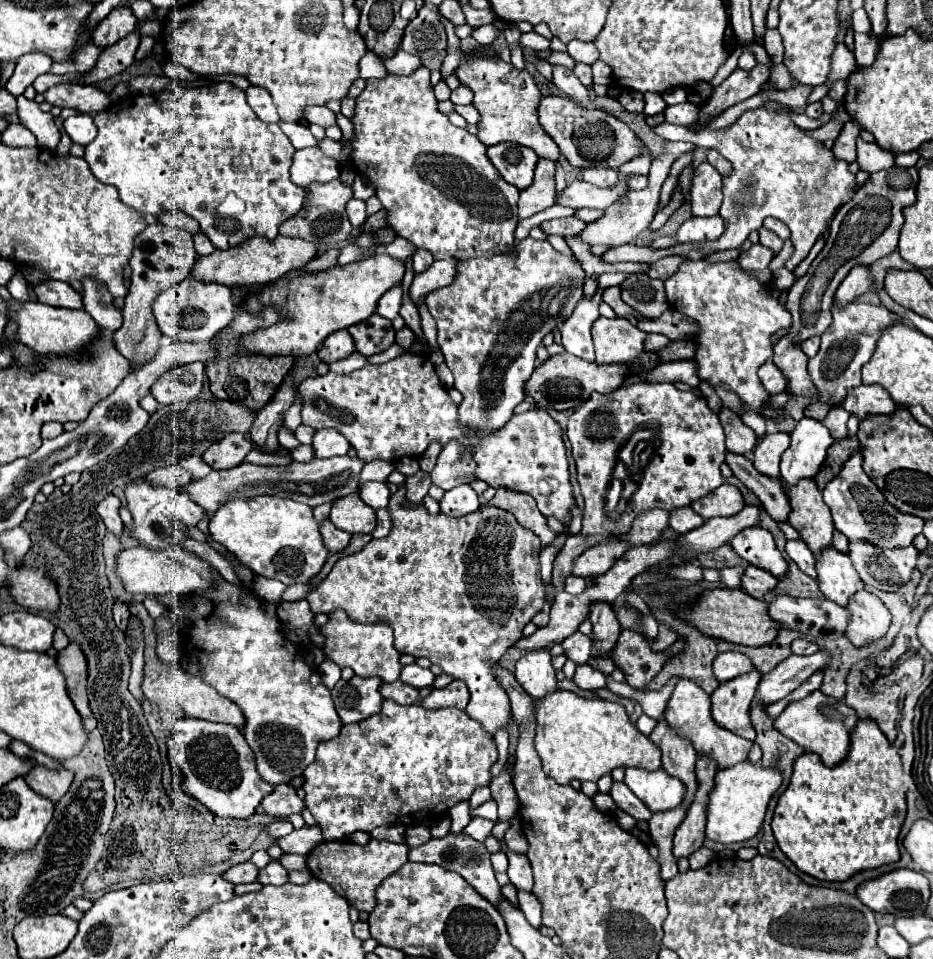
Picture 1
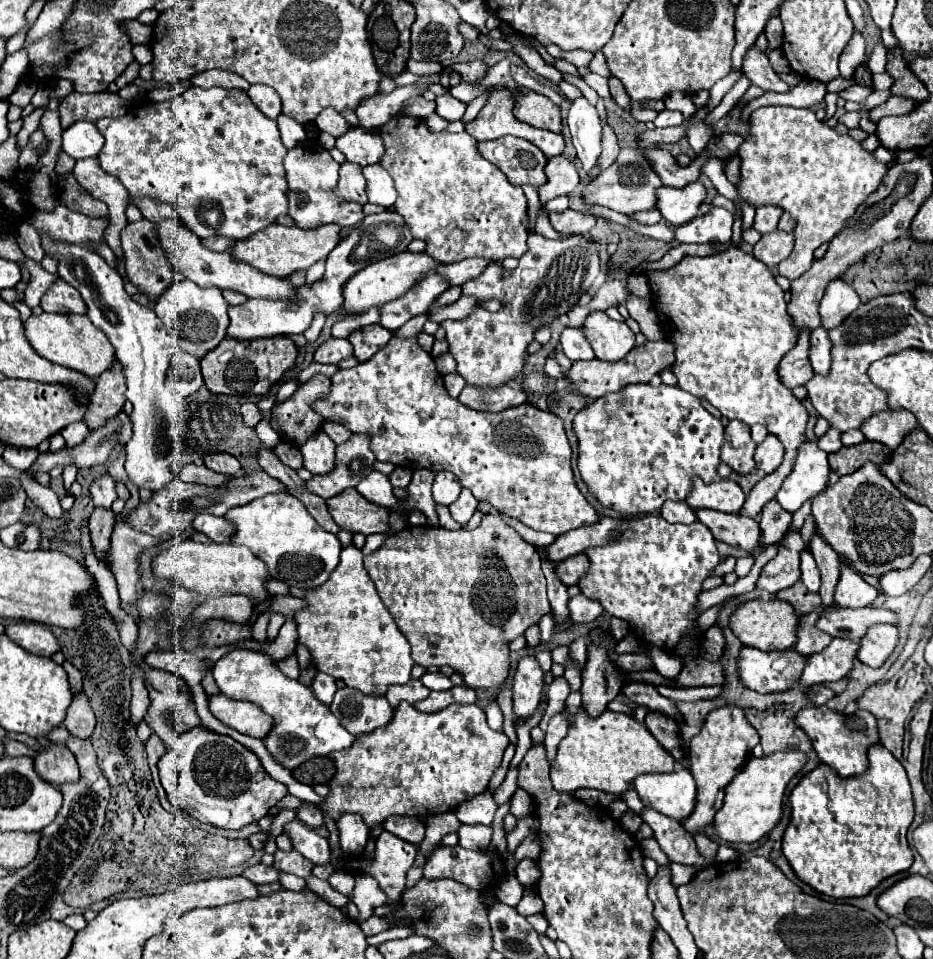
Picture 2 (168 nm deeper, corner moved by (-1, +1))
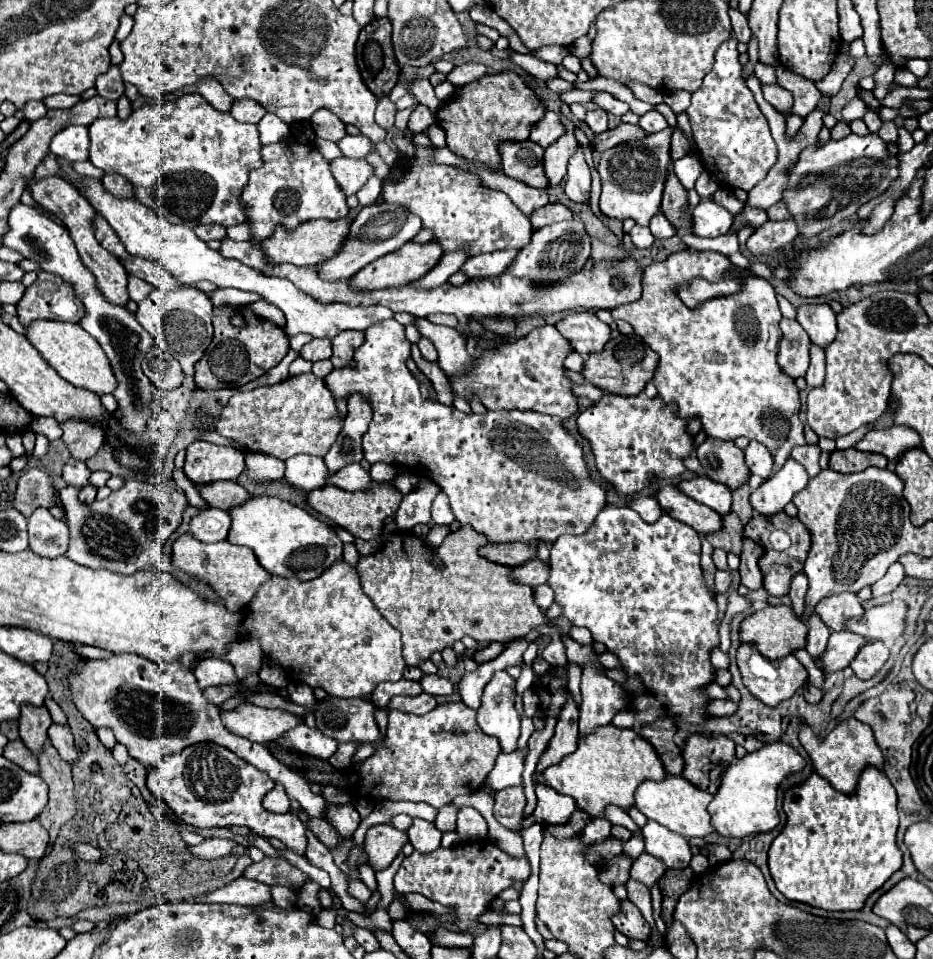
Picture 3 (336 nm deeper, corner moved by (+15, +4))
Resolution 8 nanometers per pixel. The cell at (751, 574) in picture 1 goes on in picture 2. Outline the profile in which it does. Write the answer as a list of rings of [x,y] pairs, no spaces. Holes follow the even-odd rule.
[[[786,532],[780,540],[778,554],[764,566],[756,588],[776,594],[784,588],[794,586],[800,580],[800,554],[804,550],[808,550],[808,544],[802,540],[800,532]]]

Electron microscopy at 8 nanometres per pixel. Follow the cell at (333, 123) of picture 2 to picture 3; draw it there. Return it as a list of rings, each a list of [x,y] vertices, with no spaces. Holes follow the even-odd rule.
[[[328,109],[316,111],[312,115],[310,123],[312,123],[314,133],[320,139],[328,139],[328,141],[334,141],[336,143],[336,141],[340,141],[346,135],[344,123],[340,123],[340,119],[336,119],[336,115],[332,115],[332,111],[328,111]]]

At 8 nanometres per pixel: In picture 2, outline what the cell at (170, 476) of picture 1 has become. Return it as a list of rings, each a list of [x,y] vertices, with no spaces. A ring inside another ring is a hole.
[[[194,464],[184,466],[182,472],[180,472],[180,478],[184,482],[204,484],[204,486],[222,486],[228,480],[228,476],[224,476],[224,474],[218,474],[218,472],[212,472],[210,468],[206,468],[206,466],[194,466]]]

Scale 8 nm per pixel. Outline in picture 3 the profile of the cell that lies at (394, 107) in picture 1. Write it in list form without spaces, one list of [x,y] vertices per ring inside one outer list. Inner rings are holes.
[[[414,143],[414,155],[404,157],[404,167],[400,163],[390,167],[388,177],[382,181],[384,201],[396,203],[408,209],[408,213],[418,215],[422,219],[422,227],[434,233],[434,241],[442,245],[444,251],[458,251],[468,247],[470,255],[480,255],[480,253],[492,253],[492,251],[504,251],[504,249],[522,249],[532,237],[530,219],[508,199],[506,193],[482,185],[482,179],[476,173],[460,171],[458,167],[452,167],[452,165],[434,163],[434,149],[436,149],[434,145],[424,147]]]

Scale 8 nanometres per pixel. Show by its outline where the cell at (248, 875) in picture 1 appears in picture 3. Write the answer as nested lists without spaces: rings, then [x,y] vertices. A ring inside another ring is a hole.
[[[264,857],[260,863],[252,863],[244,871],[246,879],[260,881],[264,885],[284,885],[284,887],[302,887],[308,879],[298,867],[290,865],[286,859]]]

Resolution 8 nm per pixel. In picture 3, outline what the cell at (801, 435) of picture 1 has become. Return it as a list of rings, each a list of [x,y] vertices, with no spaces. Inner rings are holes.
[[[790,457],[780,471],[776,471],[750,495],[750,503],[762,515],[776,515],[784,511],[784,507],[808,485],[808,481],[810,477],[806,469]]]

